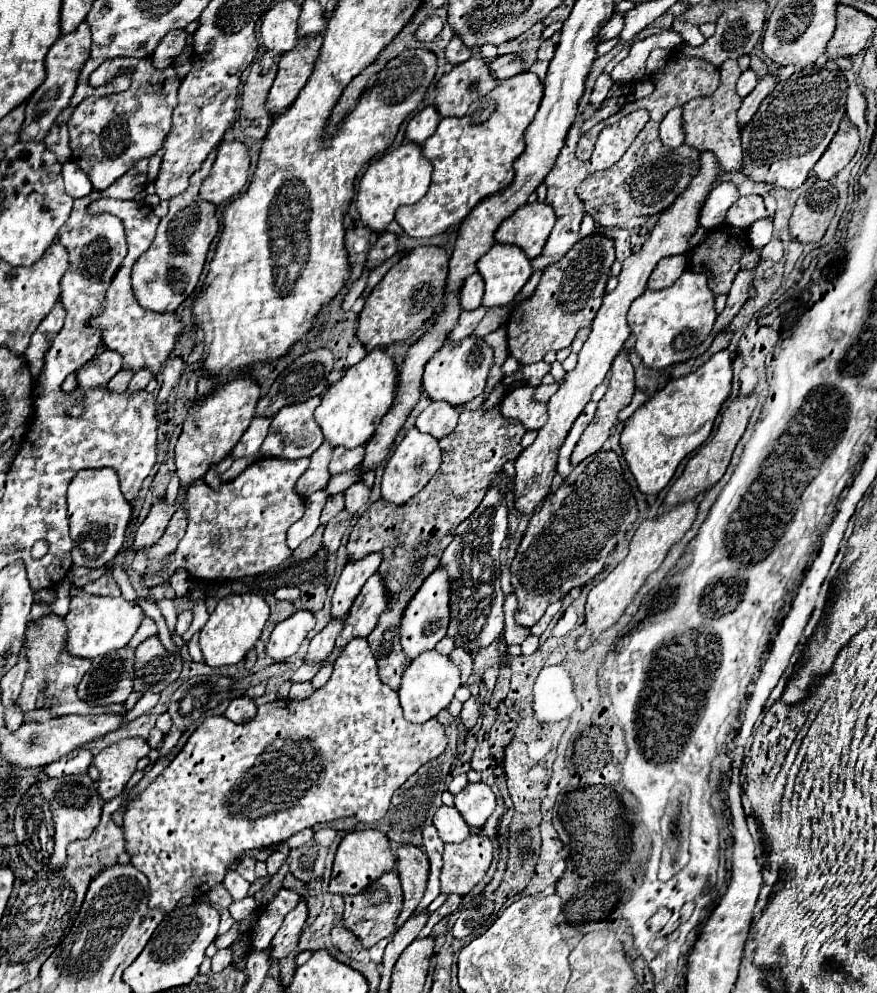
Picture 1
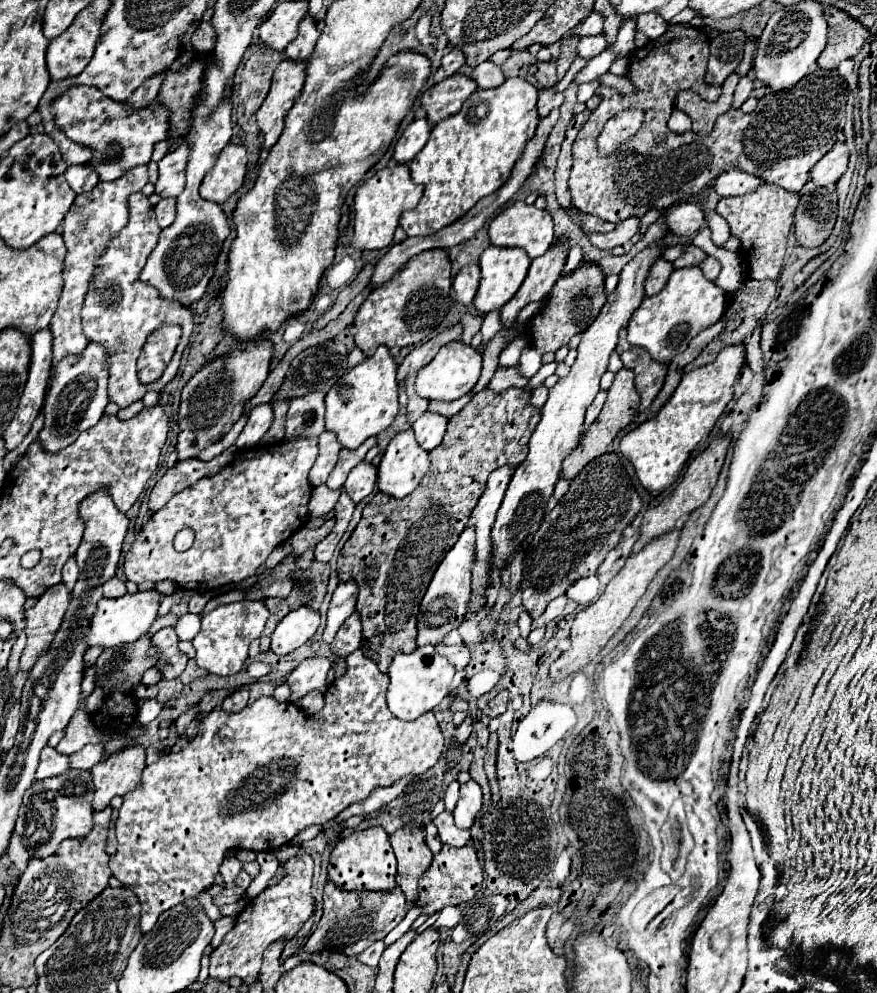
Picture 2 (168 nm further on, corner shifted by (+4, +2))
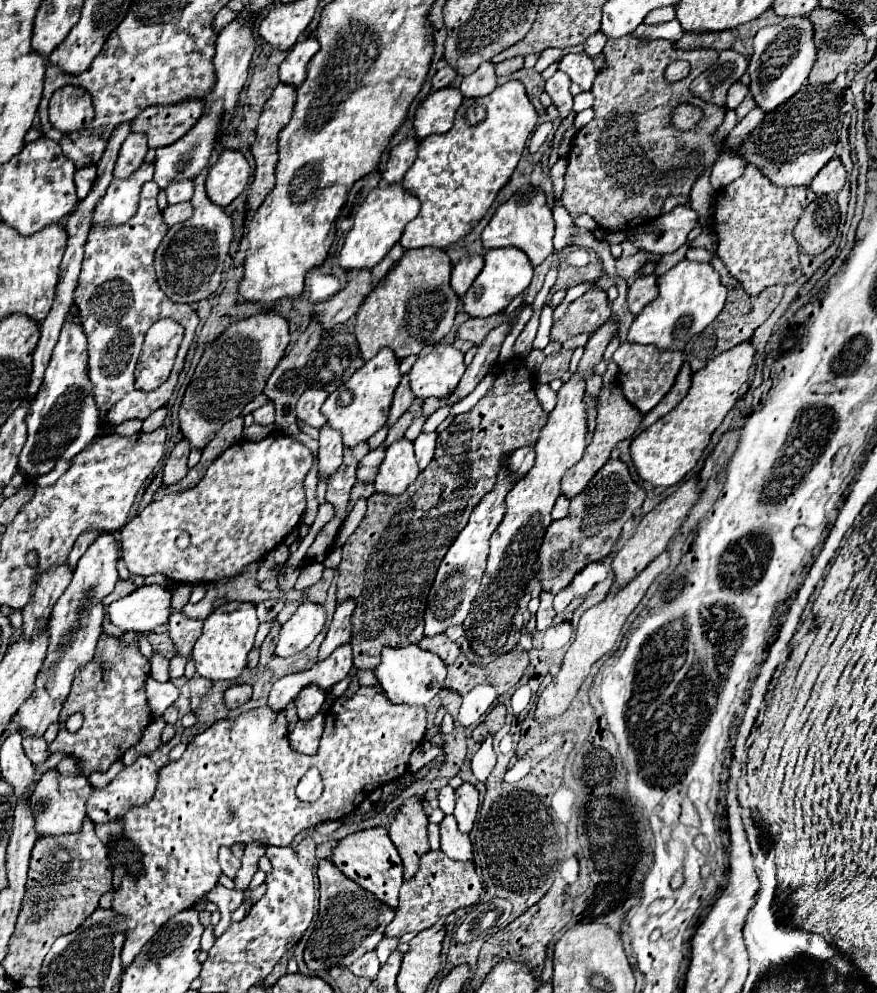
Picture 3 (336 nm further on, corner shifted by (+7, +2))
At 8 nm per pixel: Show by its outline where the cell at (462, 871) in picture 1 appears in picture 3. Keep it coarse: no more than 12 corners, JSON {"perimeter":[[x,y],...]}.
{"perimeter":[[442,850],[400,888],[386,938],[422,932],[482,894],[472,862]]}

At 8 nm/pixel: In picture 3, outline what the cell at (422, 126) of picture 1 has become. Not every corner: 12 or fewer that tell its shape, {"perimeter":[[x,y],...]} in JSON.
{"perimeter":[[418,140],[392,148],[382,174],[386,184],[400,184],[418,154]]}

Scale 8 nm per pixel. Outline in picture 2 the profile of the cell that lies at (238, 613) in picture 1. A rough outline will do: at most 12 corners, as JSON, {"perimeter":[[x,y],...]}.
{"perimeter":[[261,600],[217,606],[193,638],[197,666],[237,674],[269,610]]}

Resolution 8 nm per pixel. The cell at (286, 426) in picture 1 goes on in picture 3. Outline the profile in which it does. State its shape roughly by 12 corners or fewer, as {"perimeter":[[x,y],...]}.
{"perimeter":[[306,390],[296,406],[300,420],[314,428],[326,424],[320,406],[328,392]]}

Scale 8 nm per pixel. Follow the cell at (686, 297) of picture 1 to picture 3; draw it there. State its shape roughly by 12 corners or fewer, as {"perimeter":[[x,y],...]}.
{"perimeter":[[682,260],[628,342],[684,348],[724,308],[710,262]]}

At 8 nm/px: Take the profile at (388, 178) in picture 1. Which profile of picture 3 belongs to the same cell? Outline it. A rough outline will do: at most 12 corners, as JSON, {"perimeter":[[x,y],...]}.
{"perimeter":[[400,184],[368,194],[340,266],[372,270],[420,212]]}

